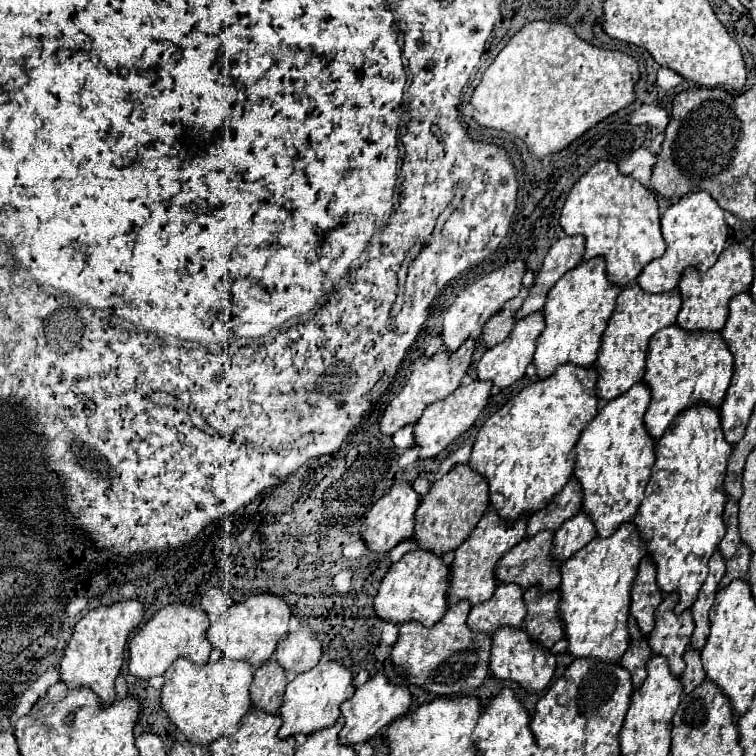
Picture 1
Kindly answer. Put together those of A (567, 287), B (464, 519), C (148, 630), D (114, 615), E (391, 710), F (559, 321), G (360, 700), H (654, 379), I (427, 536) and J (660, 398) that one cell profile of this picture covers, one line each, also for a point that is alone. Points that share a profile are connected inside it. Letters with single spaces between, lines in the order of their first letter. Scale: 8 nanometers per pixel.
A F
B I
C
D
E G
H J

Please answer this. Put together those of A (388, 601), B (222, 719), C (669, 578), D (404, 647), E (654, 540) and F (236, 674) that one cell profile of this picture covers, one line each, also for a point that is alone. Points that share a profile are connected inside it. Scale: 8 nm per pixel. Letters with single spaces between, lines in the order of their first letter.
A
B F
C E
D

